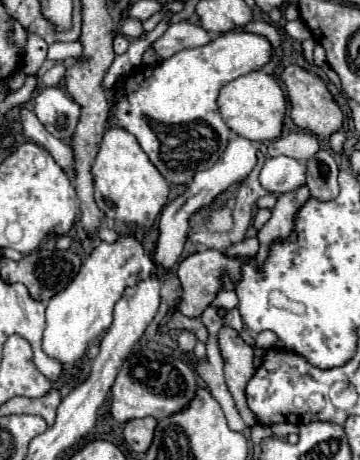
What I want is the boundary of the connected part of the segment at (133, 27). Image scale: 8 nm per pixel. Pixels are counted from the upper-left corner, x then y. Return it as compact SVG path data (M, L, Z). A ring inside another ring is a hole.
M130 17L130 19L124 19L120 33L126 35L126 37L132 37L132 39L140 37L140 35L144 33L144 29L142 29L142 21L140 21L140 19L132 19L132 17Z

